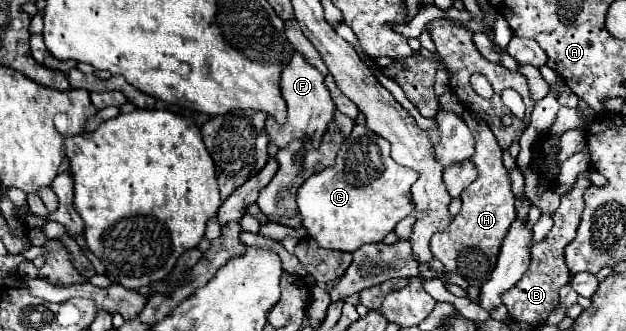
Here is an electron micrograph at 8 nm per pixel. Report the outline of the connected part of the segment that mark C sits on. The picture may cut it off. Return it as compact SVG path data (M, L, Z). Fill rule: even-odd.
M356 124L352 134L344 140L336 156L336 164L332 168L326 168L310 176L298 188L296 202L298 202L298 210L300 210L308 236L316 240L318 246L328 250L340 250L340 252L356 252L364 244L382 242L382 238L390 234L402 218L412 214L414 206L412 206L410 188L416 182L416 178L418 174L414 174L414 170L406 170L404 166L398 166L390 158L390 144L384 138L376 136L364 124Z

